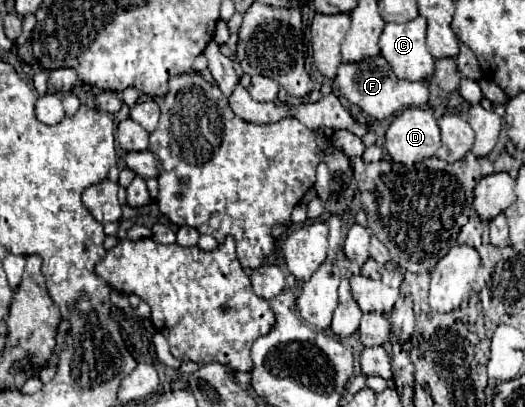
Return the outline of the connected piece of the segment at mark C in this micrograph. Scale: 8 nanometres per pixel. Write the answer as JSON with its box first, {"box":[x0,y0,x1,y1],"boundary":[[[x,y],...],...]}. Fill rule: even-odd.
{"box":[380,17,434,81],"boundary":[[[416,17],[408,23],[386,23],[382,35],[380,35],[380,49],[382,57],[390,63],[394,75],[398,79],[406,81],[426,81],[434,73],[434,59],[426,49],[426,19]]]}

